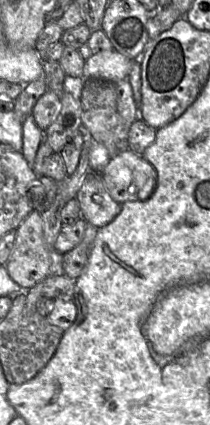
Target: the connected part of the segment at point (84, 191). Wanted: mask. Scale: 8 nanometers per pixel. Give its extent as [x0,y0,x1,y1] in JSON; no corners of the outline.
[75,171,122,228]

